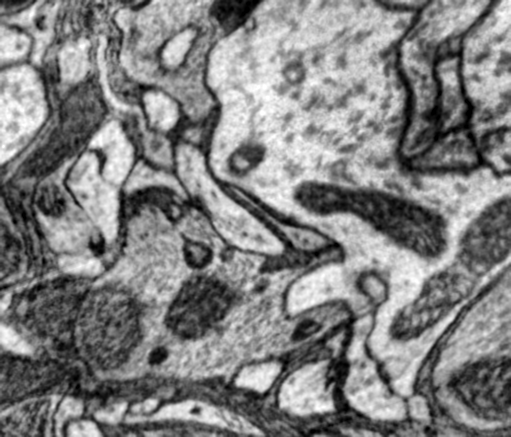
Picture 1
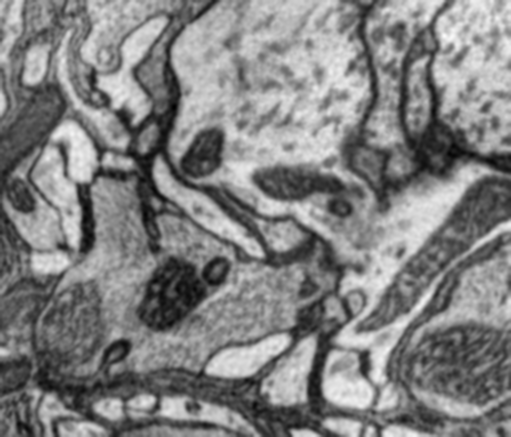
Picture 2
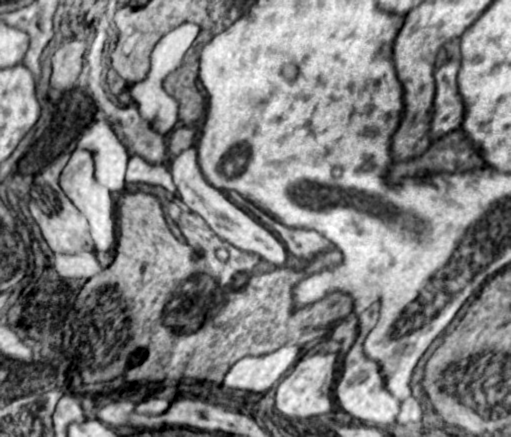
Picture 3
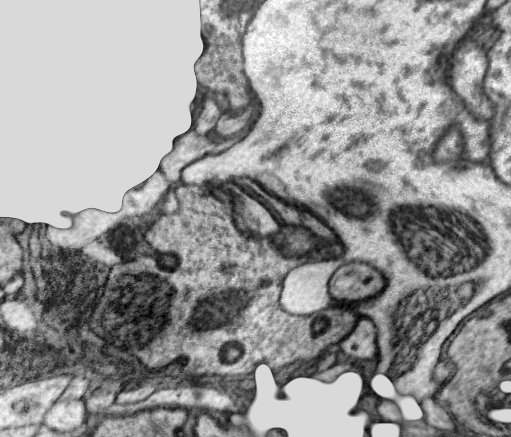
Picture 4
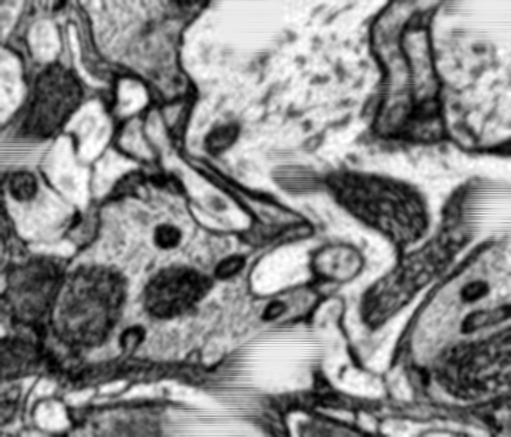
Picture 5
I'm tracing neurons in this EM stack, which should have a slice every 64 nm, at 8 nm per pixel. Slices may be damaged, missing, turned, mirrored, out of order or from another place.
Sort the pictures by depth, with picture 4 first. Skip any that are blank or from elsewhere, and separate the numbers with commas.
4, 5, 1, 3, 2

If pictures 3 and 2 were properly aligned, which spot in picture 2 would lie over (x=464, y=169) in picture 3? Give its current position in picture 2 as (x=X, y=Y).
(x=442, y=155)

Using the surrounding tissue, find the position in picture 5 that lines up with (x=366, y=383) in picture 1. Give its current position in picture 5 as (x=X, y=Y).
(x=336, y=362)

